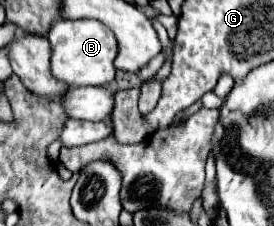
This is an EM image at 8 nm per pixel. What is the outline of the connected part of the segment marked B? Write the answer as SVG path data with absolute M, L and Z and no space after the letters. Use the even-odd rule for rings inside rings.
M59 20L49 30L49 42L51 42L51 74L59 82L65 82L67 86L105 86L115 78L115 54L117 54L117 40L113 38L113 32L109 32L101 22L97 20Z

